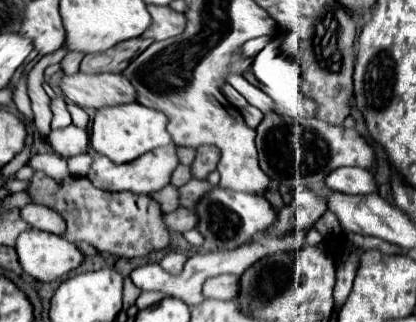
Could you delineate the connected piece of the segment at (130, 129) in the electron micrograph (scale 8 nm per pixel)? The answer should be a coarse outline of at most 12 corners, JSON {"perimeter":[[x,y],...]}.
{"perimeter":[[99,108],[91,146],[125,164],[173,144],[163,112]]}

